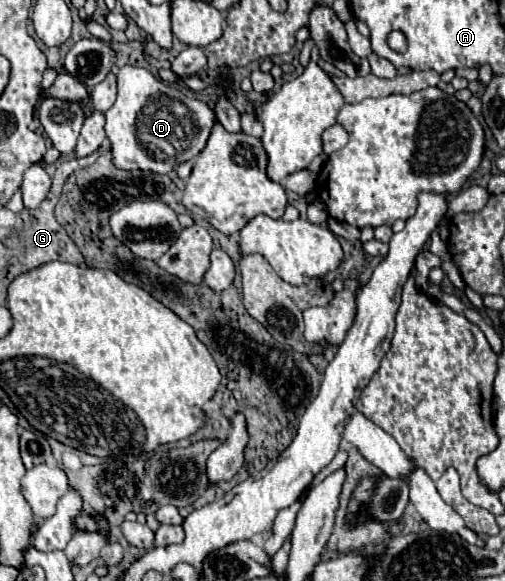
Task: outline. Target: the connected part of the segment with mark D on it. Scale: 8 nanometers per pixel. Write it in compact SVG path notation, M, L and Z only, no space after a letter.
M121 67L117 73L117 87L117 101L105 113L105 133L111 141L115 167L165 175L175 169L175 163L181 165L199 155L215 121L213 109L165 85L145 67Z

